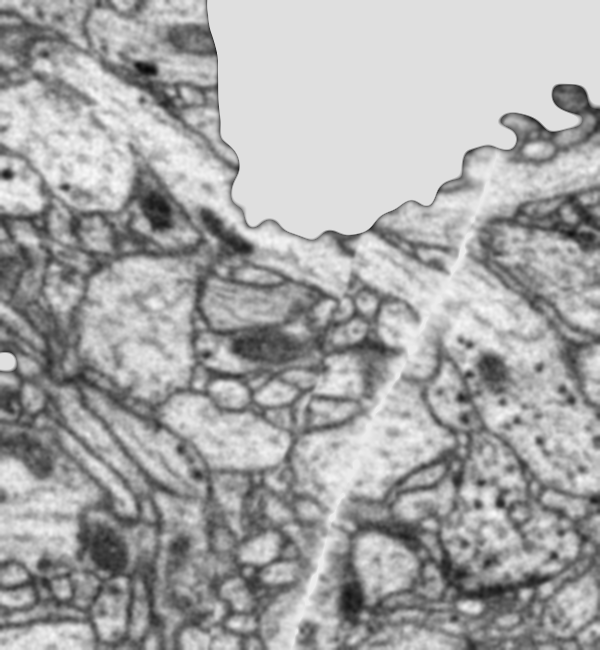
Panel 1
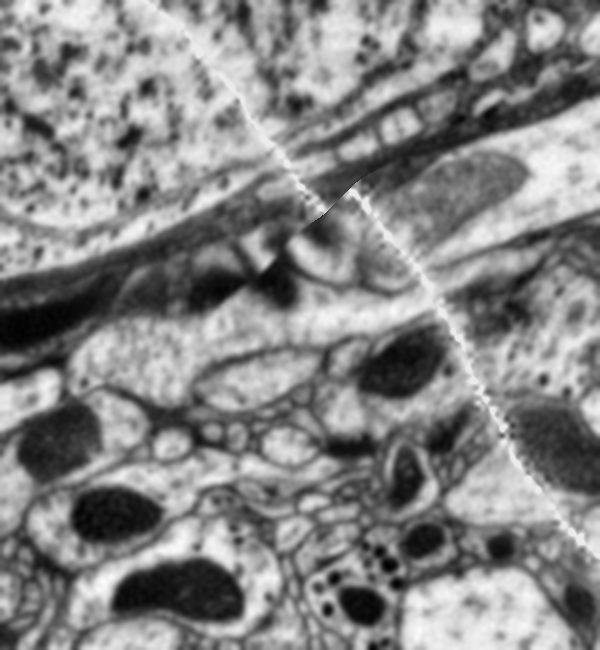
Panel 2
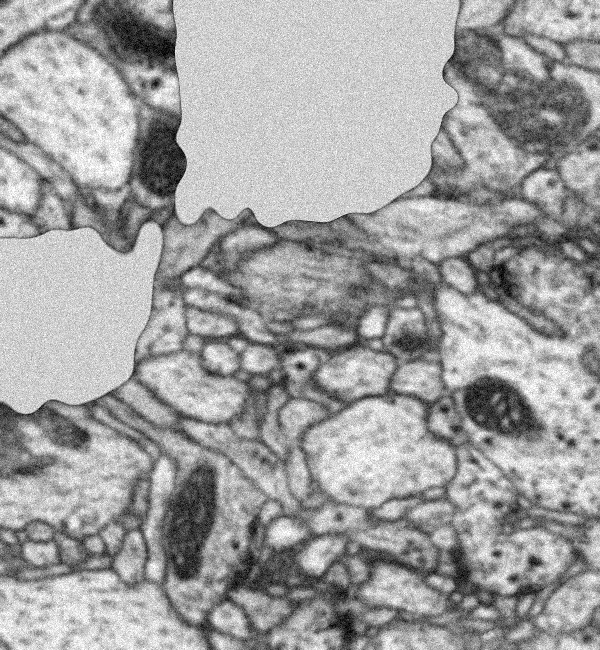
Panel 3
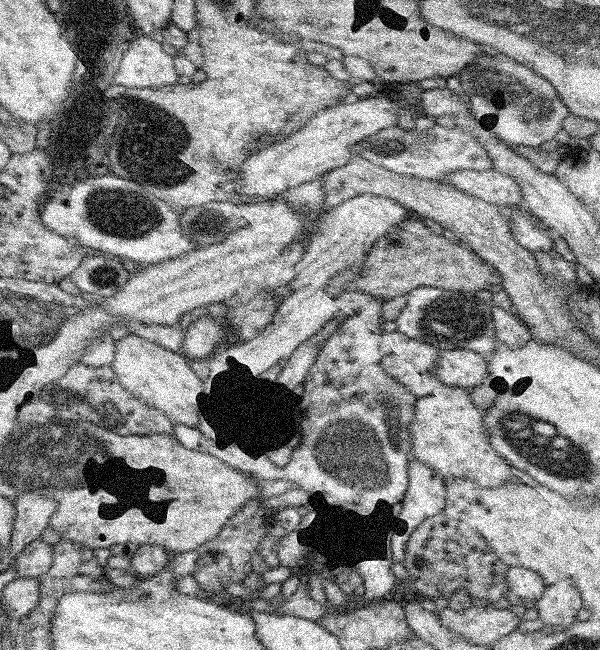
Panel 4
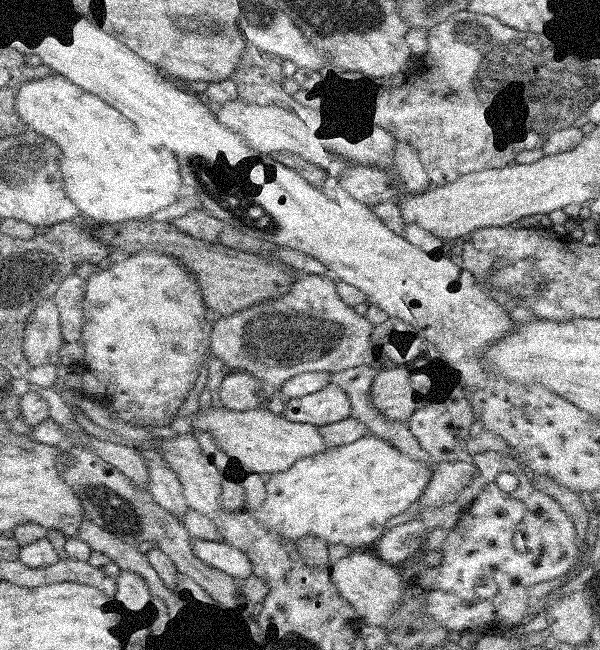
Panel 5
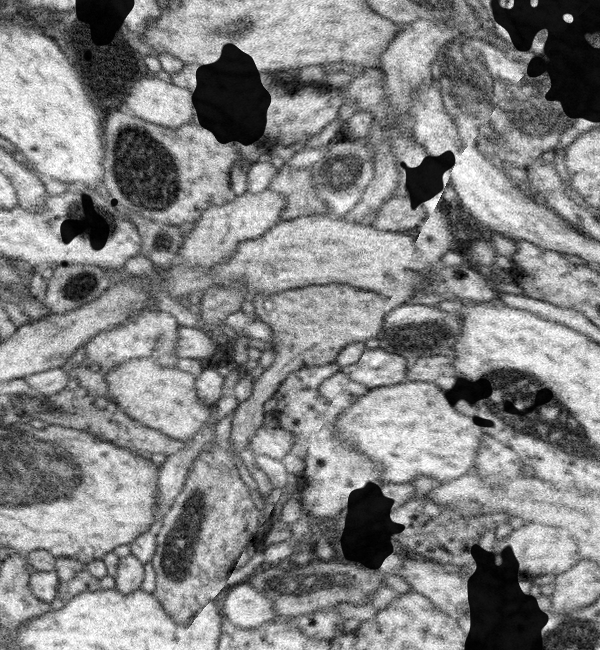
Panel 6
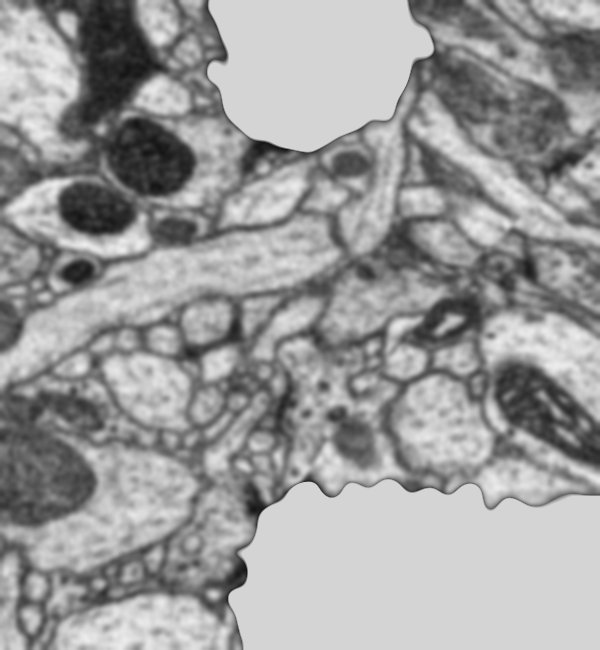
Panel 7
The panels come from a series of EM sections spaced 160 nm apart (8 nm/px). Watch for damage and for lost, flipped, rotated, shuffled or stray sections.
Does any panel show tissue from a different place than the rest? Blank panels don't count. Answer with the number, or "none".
2

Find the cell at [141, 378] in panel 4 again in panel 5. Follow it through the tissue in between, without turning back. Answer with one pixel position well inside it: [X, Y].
[267, 444]

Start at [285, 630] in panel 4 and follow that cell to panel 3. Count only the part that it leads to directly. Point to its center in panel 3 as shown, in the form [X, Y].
[228, 618]

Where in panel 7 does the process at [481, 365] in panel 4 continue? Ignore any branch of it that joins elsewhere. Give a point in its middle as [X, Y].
[461, 358]

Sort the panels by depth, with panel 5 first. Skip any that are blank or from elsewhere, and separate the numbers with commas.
5, 1, 3, 6, 7, 4

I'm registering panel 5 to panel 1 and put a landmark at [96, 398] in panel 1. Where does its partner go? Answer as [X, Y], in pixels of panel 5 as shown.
[111, 400]

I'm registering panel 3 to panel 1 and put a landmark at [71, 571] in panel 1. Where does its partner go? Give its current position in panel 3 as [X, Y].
[93, 525]

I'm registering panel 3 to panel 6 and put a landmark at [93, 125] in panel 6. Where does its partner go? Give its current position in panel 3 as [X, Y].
[113, 108]

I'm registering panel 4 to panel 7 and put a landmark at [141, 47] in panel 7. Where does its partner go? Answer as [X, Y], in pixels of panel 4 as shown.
[129, 20]

